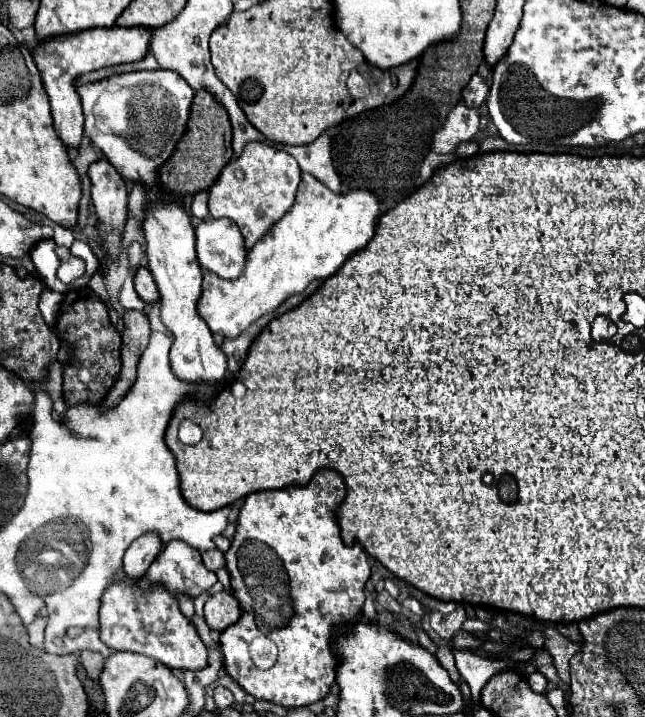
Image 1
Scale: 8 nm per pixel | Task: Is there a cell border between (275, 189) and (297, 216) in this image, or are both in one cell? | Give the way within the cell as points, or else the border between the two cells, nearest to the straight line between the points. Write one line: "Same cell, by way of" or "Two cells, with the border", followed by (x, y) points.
Two cells, with the border (248, 249), (253, 248), (291, 209), (296, 200), (297, 190), (302, 180), (302, 173)

